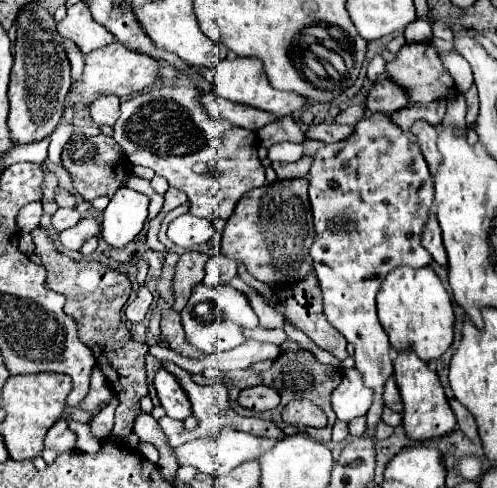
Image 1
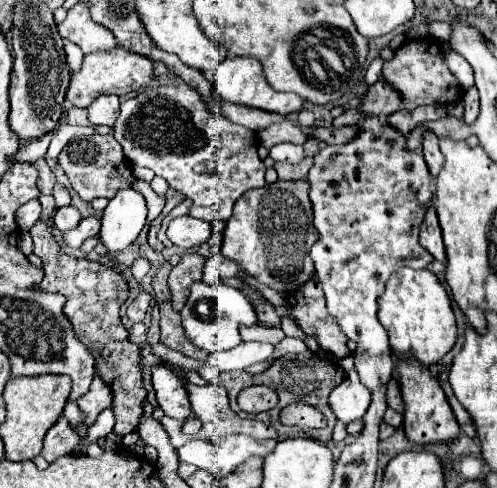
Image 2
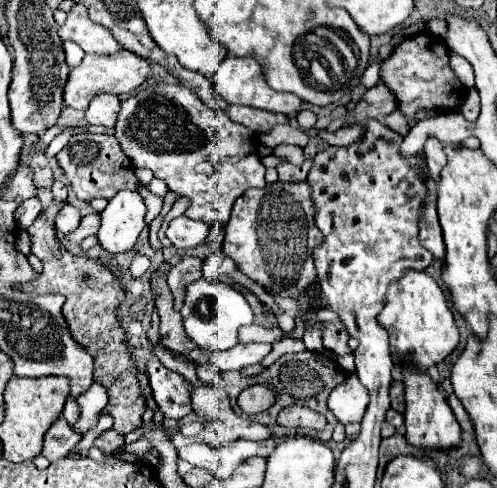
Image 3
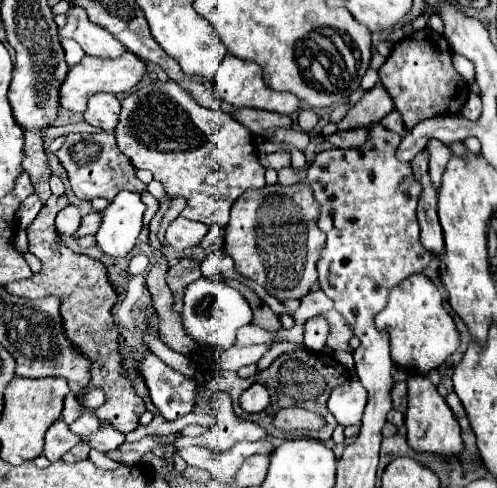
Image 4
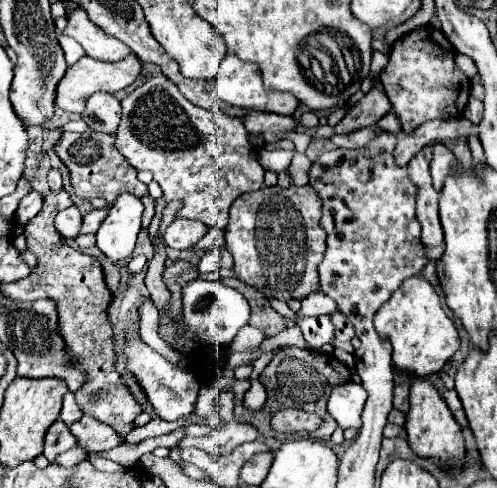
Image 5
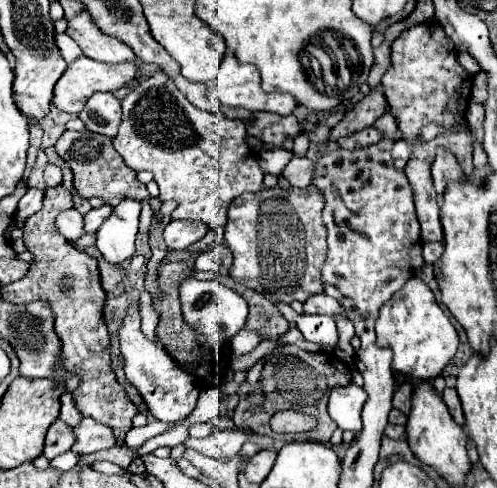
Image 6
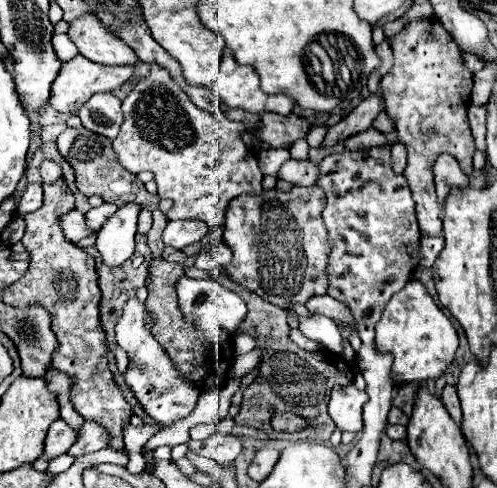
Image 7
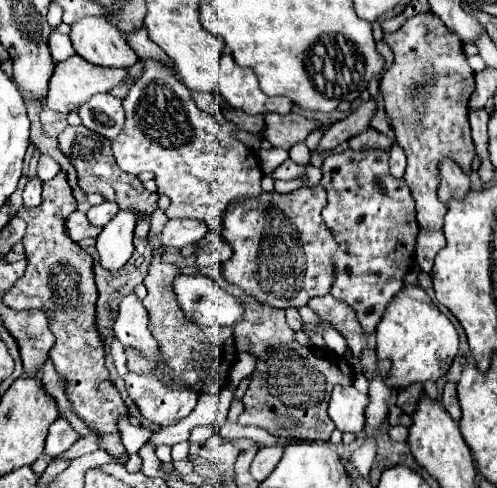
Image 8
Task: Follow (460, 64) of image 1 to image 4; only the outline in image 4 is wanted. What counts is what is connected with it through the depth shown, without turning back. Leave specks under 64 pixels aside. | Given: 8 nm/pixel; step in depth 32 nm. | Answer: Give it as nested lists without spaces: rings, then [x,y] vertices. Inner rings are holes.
[[[452,56],[452,66],[456,68],[456,72],[460,72],[460,76],[464,76],[466,84],[474,84],[474,68],[472,62],[464,56]]]

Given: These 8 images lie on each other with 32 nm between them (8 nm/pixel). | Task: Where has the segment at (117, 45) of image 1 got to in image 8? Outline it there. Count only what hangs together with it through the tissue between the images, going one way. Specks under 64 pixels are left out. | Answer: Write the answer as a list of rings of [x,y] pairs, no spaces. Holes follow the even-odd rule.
[[[74,54],[66,62],[60,62],[60,68],[56,68],[56,76],[52,76],[52,84],[48,86],[48,100],[44,100],[44,106],[52,108],[60,114],[70,114],[78,110],[90,96],[98,92],[110,92],[114,86],[118,86],[124,78],[128,78],[128,68],[106,68],[96,66],[82,56]]]

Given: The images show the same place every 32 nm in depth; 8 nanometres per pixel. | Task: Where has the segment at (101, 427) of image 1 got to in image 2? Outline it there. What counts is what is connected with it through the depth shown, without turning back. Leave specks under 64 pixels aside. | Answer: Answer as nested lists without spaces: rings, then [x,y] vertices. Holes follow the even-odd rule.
[[[110,406],[107,409],[104,409],[97,417],[96,421],[93,425],[88,428],[88,436],[86,438],[86,442],[84,444],[78,445],[76,447],[77,453],[86,453],[86,446],[98,440],[101,437],[108,435],[112,432],[115,424],[115,419],[112,411],[112,407]]]

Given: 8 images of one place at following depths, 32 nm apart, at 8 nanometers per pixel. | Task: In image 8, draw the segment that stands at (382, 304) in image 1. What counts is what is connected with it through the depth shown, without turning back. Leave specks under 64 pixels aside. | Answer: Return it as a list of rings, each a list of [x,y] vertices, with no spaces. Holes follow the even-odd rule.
[[[418,284],[406,286],[386,306],[382,320],[376,326],[376,354],[390,358],[392,368],[388,382],[392,388],[404,388],[404,384],[438,380],[450,368],[458,352],[458,332],[454,324],[434,306],[426,290]]]

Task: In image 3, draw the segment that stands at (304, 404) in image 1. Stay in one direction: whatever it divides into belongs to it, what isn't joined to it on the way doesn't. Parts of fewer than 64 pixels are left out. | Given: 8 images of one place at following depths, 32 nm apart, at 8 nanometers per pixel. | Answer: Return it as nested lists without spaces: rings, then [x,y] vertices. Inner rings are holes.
[[[292,404],[288,408],[284,408],[278,414],[278,424],[280,426],[288,426],[288,428],[312,428],[312,430],[322,430],[326,426],[326,420],[320,412],[310,410],[308,406],[302,404]]]

